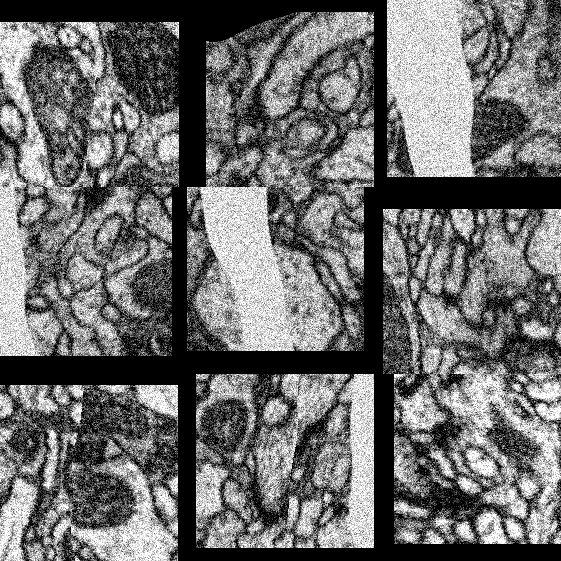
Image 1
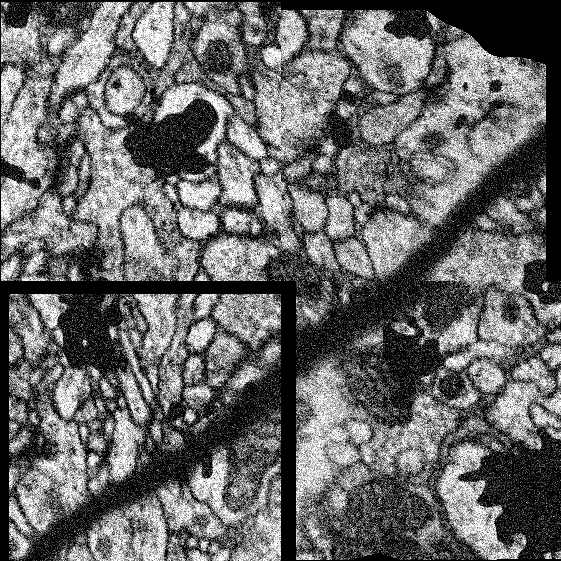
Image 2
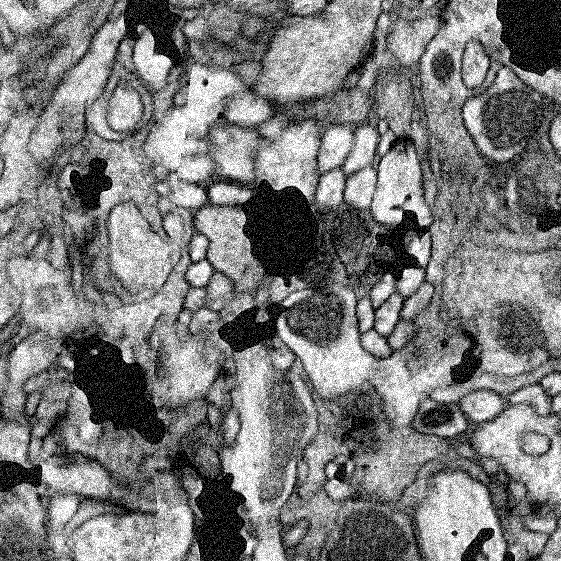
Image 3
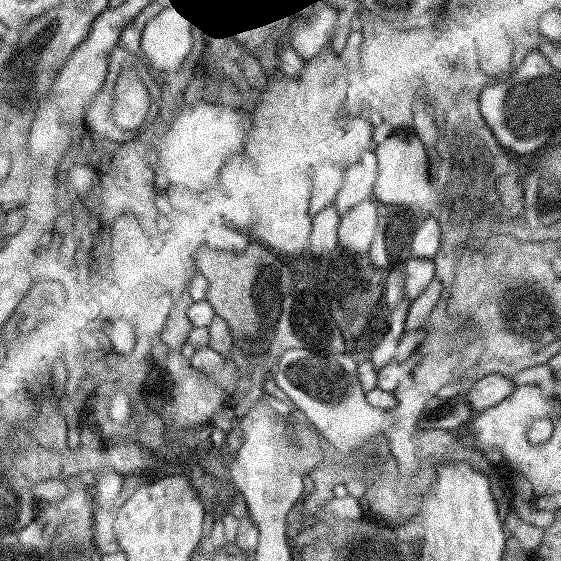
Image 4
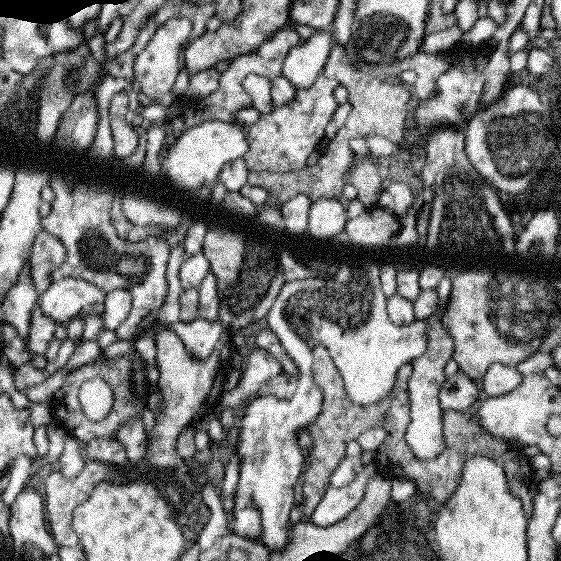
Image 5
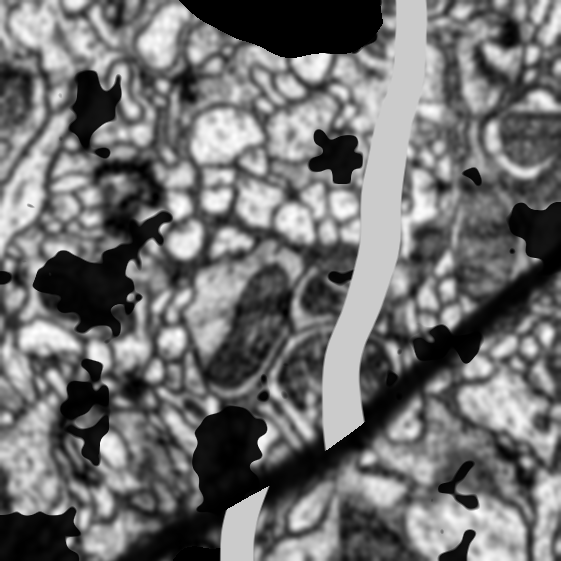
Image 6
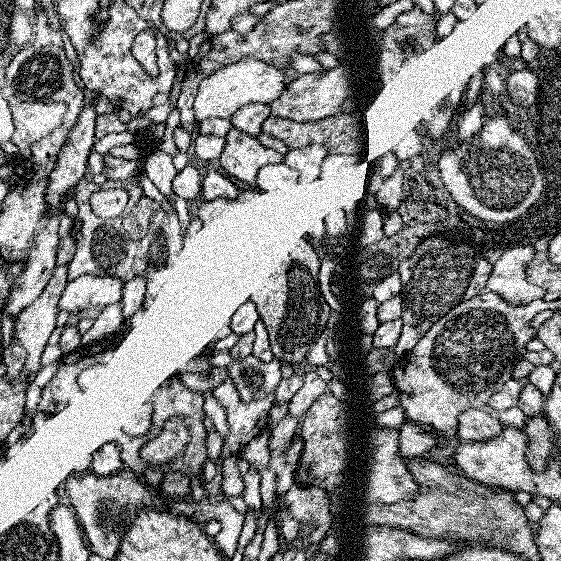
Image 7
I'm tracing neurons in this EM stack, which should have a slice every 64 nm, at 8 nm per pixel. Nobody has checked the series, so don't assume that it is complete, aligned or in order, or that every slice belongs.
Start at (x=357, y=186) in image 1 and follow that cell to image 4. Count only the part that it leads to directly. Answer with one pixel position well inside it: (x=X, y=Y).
(x=179, y=198)

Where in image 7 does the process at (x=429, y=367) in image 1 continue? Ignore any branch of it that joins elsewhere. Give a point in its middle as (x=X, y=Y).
(x=107, y=460)

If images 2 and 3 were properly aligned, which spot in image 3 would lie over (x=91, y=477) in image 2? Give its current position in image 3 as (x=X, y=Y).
(x=35, y=447)

